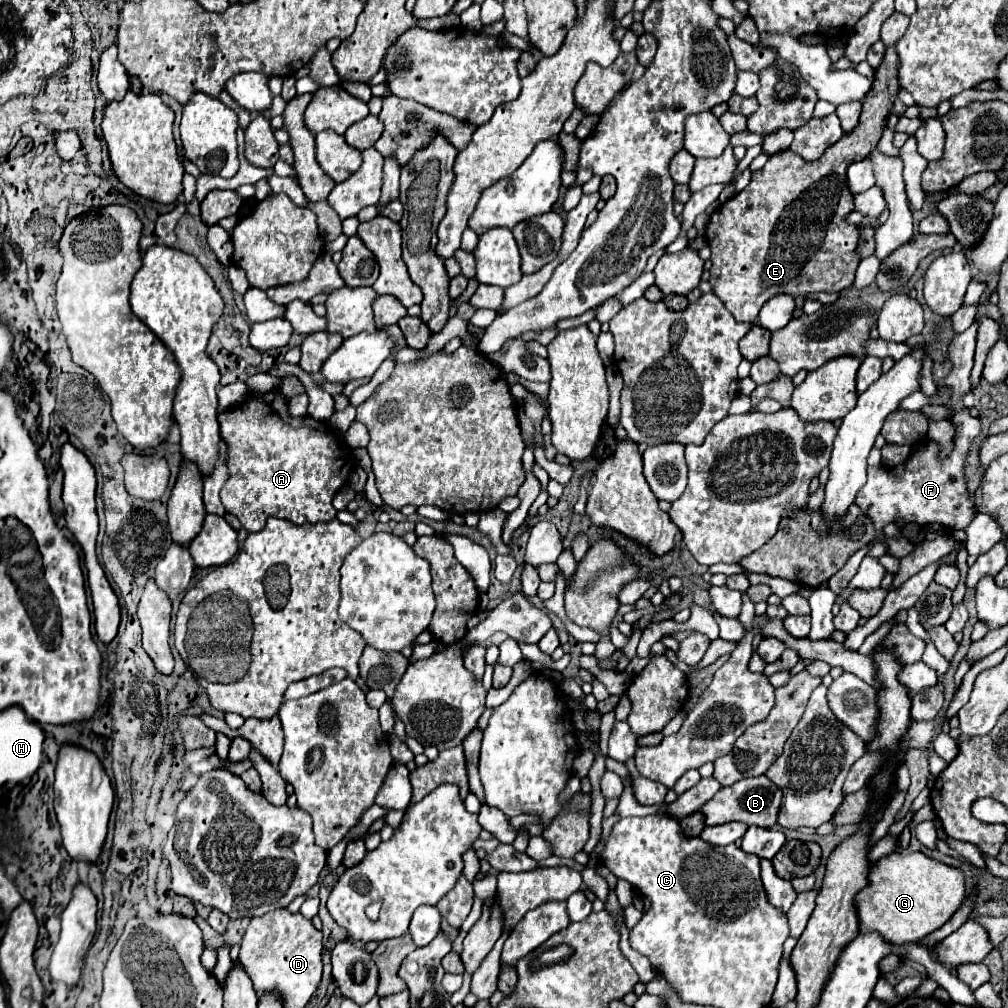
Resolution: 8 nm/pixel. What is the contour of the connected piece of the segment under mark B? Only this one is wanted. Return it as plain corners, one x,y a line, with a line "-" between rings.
758,776
758,778
744,778
738,784
720,788
720,792
712,800
708,800
708,804
700,808
700,812
704,812
708,826
740,820
748,826
772,828
778,824
780,804
782,804
782,790
768,776

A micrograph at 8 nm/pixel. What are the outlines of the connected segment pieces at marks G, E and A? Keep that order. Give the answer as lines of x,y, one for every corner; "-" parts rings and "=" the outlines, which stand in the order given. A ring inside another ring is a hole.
894,852
882,858
870,872
870,884
856,896
860,912
860,932
878,930
894,944
918,942
942,928
960,908
966,896
964,872
922,852
=
888,48
882,64
876,68
872,90
864,98
860,122
852,132
844,134
834,146
826,148
826,152
814,162
804,160
792,150
772,154
762,170
752,172
750,184
740,194
734,194
734,198
726,200
720,208
714,210
706,226
706,238
712,250
712,268
708,282
712,284
714,294
724,302
726,310
736,320
756,320
762,304
782,292
792,296
806,296
810,292
840,292
854,282
858,260
856,256
852,256
852,252
856,250
858,236
856,228
844,222
844,216
852,212
852,194
848,192
846,184
846,168
856,160
864,160
868,152
874,150
882,136
882,128
886,126
886,118
892,110
892,102
898,90
900,86
896,80
896,52
894,48
=
280,390
252,394
242,406
224,410
218,422
222,438
228,440
230,460
230,478
220,498
226,512
234,514
248,532
258,532
268,516
294,524
330,522
336,516
332,498
348,482
354,456
326,422
290,416

